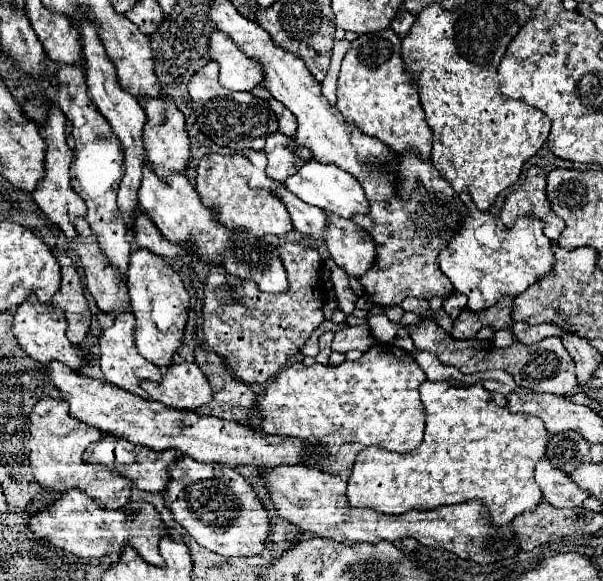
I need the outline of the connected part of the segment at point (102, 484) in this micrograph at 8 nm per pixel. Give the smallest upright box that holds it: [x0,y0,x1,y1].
[30,398,132,508]

